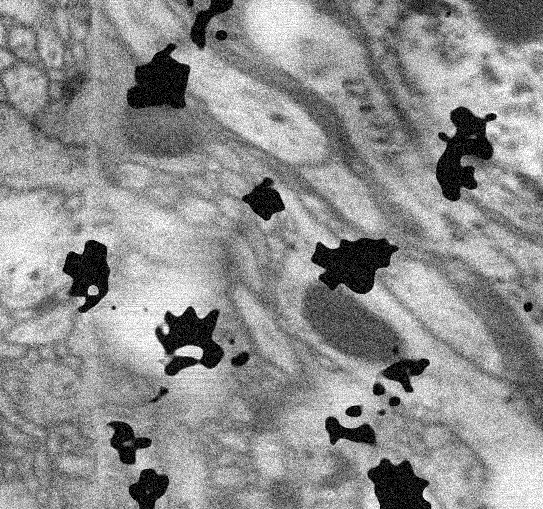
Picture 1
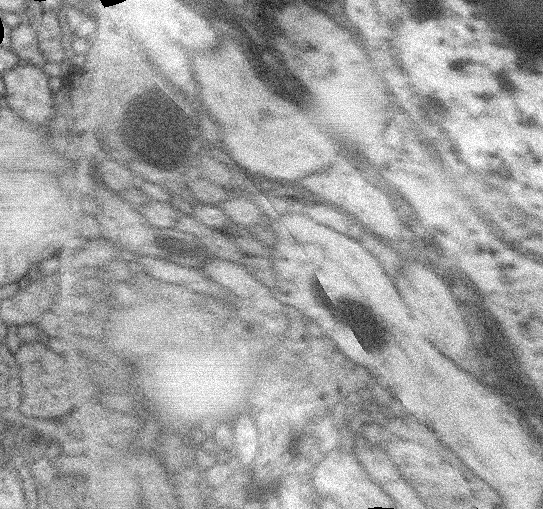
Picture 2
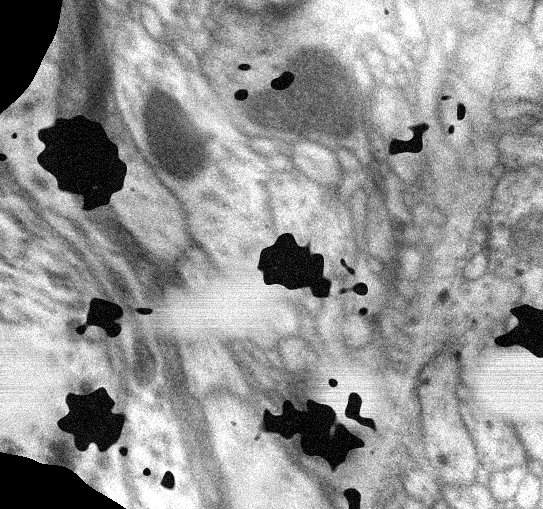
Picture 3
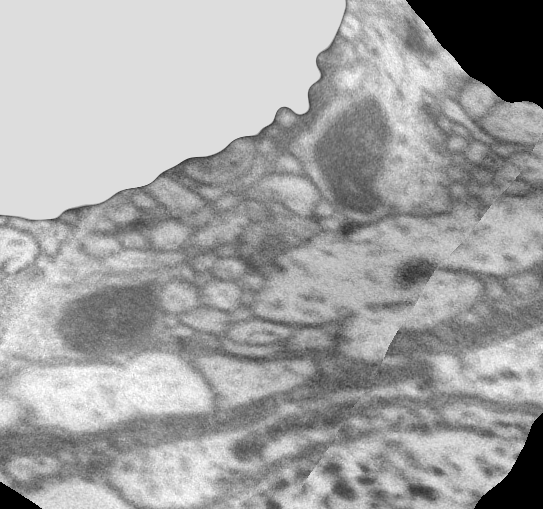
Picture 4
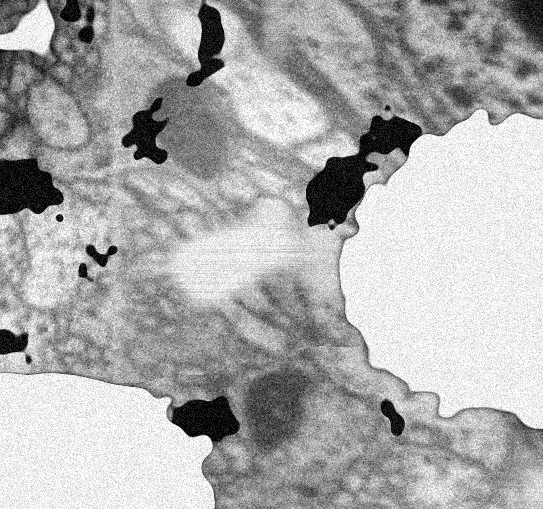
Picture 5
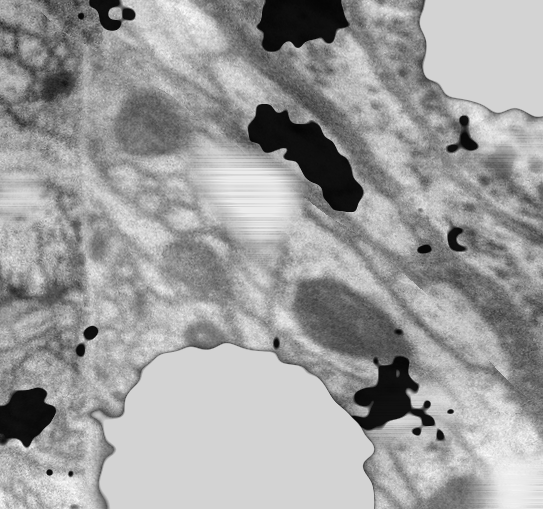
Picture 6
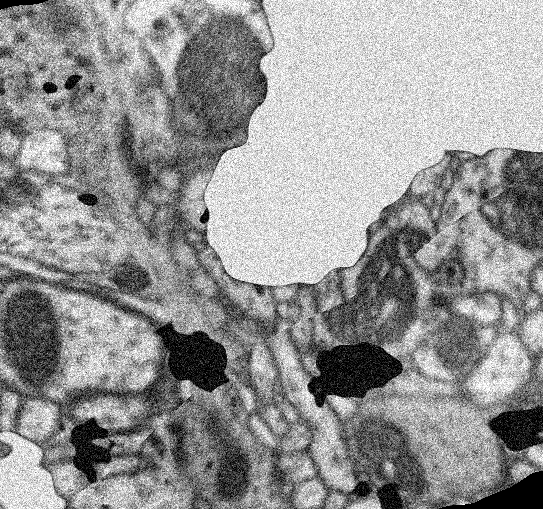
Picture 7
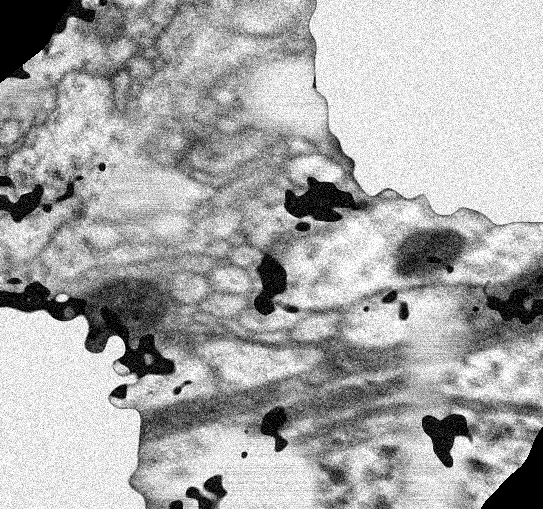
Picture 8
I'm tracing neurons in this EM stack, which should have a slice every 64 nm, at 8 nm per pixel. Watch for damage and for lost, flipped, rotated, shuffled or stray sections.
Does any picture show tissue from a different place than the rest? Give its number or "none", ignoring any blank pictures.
7

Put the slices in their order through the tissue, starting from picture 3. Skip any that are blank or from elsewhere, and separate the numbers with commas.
3, 8, 4, 5, 2, 1, 6

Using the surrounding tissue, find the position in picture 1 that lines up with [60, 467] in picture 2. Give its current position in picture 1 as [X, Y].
[70, 467]

